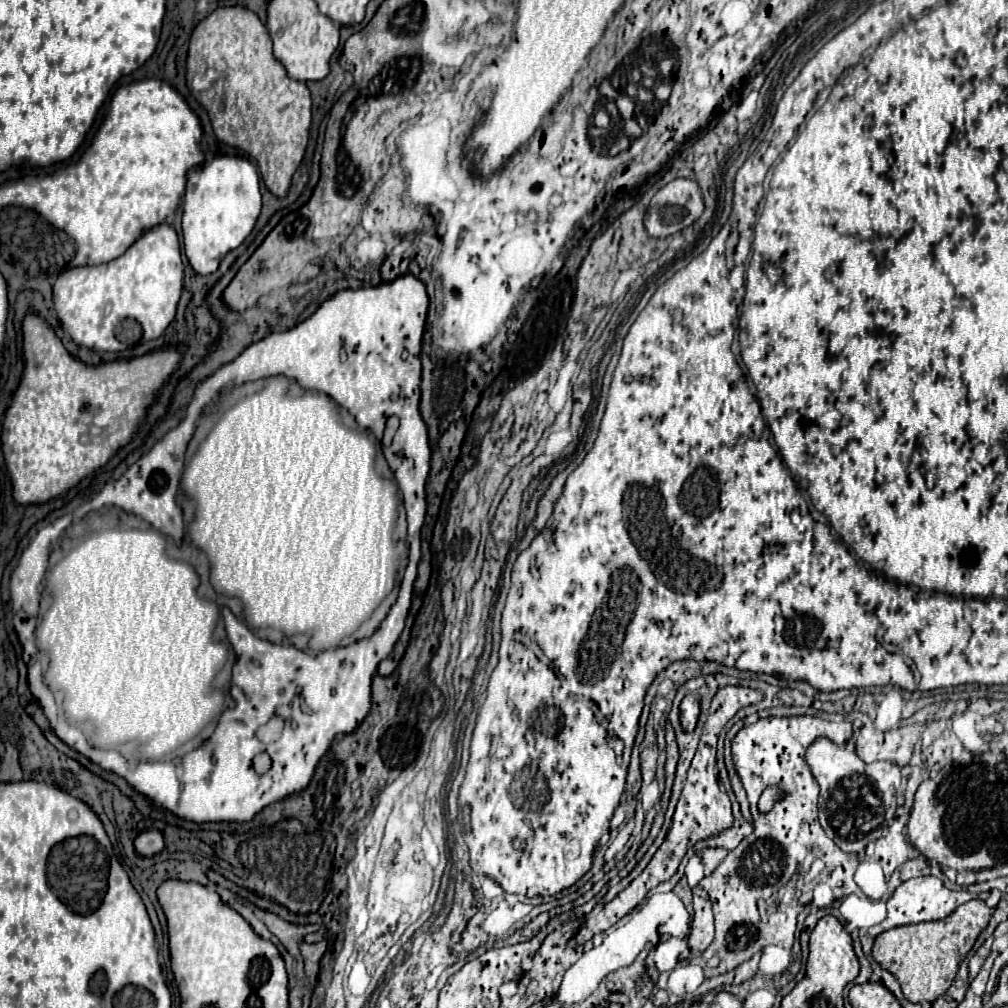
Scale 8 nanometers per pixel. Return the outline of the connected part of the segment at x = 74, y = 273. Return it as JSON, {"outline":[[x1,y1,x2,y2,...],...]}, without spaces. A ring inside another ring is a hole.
{"outline":[[160,223,144,231,122,257,110,263,72,267,60,272,54,283,54,309,64,331,68,331,74,343,94,351,124,351,136,347,136,343,158,339,166,331,176,315,176,305,182,293,182,277,184,267,178,235,172,225]]}

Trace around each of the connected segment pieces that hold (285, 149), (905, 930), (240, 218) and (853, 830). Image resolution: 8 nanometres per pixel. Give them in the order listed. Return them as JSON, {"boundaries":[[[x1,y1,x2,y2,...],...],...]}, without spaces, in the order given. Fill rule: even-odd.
{"boundaries":[[[216,7,194,27,188,79,210,67,220,69,222,79,210,91,194,95,208,111,216,137,252,157,266,187,276,197,284,197,308,143,312,103,306,83,286,75,282,63,272,55,266,25,246,7]],[[974,899,960,905,954,913,946,919,930,921,930,923,916,923,916,925,902,925,880,933,872,945,874,961,890,971,902,985,902,991,908,1001,922,1003,922,1001,936,1001,944,995,950,983,956,977,960,961,976,943,980,931,988,925,992,917,992,909,986,907,984,901]],[[216,155,186,175,186,193,182,201,182,237,184,253,192,269,210,275,228,251,236,249,252,231,262,207,260,177,254,163,246,157]],[[816,739,806,749,806,763,820,785,818,809,822,813,822,829,826,835,836,839,836,845,844,853,860,853,868,841,880,839,884,829,894,821,896,791,902,783,900,767,890,761,874,761,866,765,854,751,830,743,830,739]]]}

